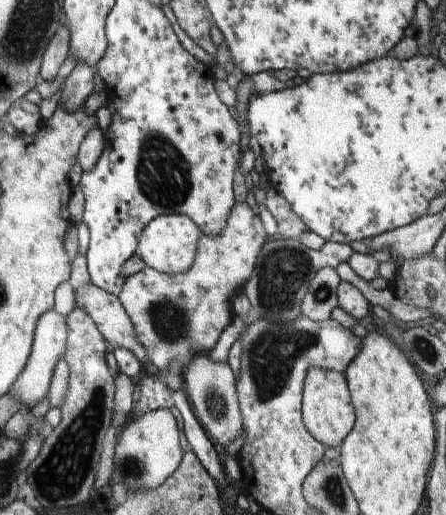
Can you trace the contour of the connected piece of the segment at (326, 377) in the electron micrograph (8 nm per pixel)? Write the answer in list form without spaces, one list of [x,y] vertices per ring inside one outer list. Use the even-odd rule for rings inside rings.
[[[322,368],[307,371],[302,394],[302,421],[314,439],[326,449],[338,450],[345,437],[354,429],[356,414],[343,373]]]

